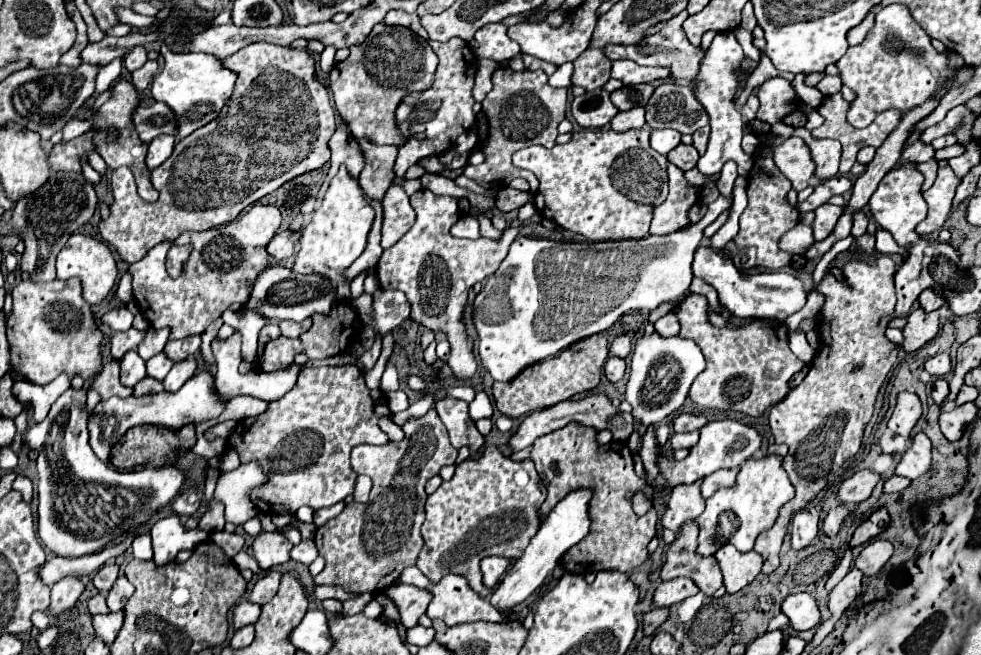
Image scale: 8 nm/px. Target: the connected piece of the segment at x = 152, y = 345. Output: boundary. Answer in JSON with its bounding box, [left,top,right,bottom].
[136,329,168,359]

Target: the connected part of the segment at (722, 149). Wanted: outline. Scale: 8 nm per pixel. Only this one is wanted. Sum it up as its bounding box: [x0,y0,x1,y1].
[692,31,755,177]

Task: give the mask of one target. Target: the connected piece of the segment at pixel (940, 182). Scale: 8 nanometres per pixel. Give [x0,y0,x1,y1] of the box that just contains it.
[916,167,960,235]

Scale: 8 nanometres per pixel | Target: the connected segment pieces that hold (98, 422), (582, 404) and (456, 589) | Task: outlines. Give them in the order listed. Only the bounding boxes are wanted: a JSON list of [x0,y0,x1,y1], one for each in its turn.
[[88,371,226,463],[508,393,632,453],[400,565,526,625]]

